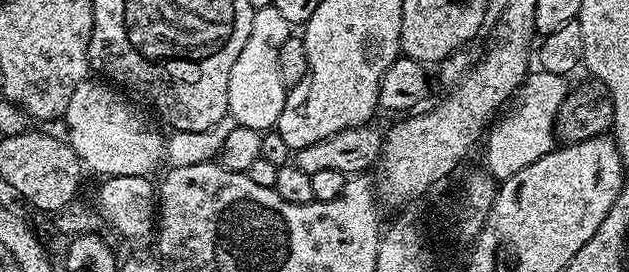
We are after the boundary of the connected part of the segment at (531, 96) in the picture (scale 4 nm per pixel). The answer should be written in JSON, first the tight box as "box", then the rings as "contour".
{"box":[484,69,572,180],"contour":[[[539,69],[537,72],[531,73],[526,81],[520,87],[520,93],[517,95],[518,103],[514,106],[511,114],[506,114],[502,119],[499,117],[485,135],[484,146],[486,142],[486,166],[485,173],[489,174],[495,180],[505,180],[516,176],[516,172],[521,172],[523,168],[528,168],[528,164],[536,164],[536,160],[540,160],[540,156],[544,156],[550,150],[555,149],[555,122],[557,120],[557,110],[564,103],[572,86],[567,75],[553,74],[552,72],[544,72]]]}

